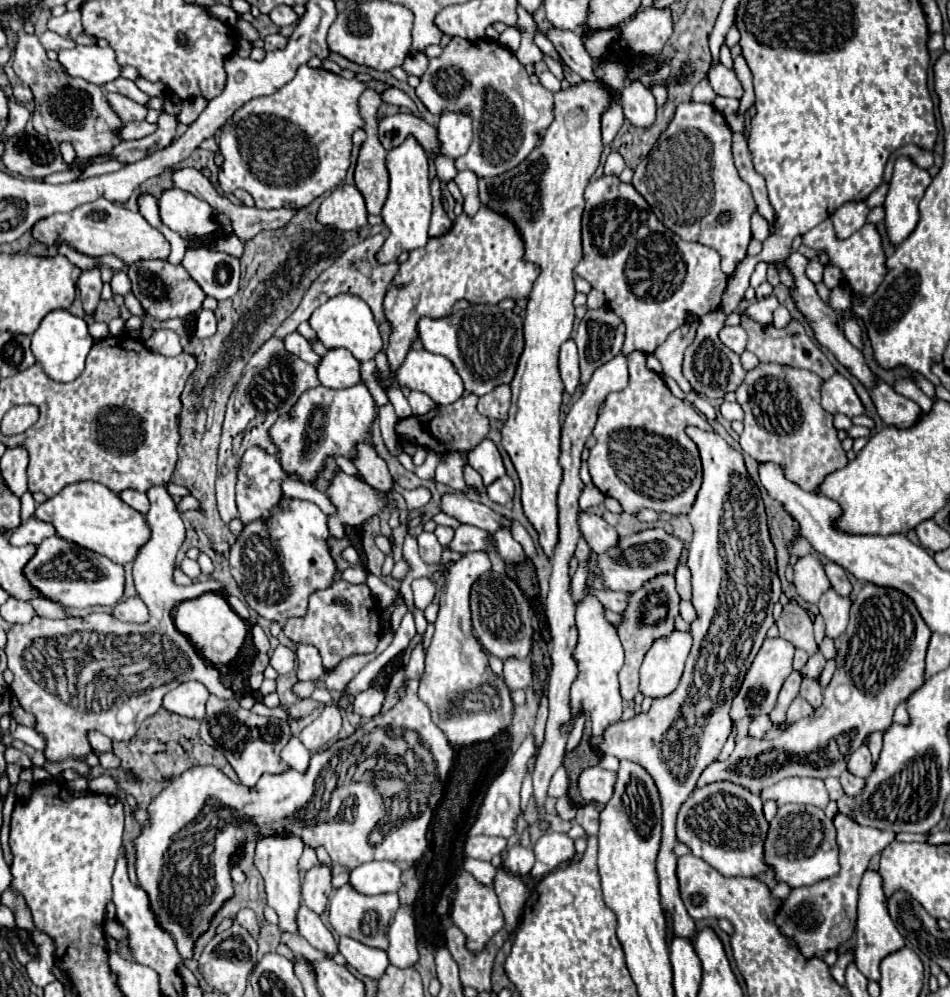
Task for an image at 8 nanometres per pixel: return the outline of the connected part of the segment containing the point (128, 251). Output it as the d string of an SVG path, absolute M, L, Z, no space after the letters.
M108 199L84 203L70 213L50 215L34 225L32 235L36 241L42 241L46 245L54 245L58 239L62 239L76 251L90 257L102 257L112 253L124 259L128 265L140 259L168 259L170 255L170 243L156 227L152 227L140 213L132 213L126 207L116 205Z

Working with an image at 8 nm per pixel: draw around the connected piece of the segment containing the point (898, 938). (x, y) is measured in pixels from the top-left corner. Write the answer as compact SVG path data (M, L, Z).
M866 871L862 885L860 885L860 899L858 899L858 921L856 921L856 965L860 969L860 973L868 979L868 981L880 981L880 961L902 949L904 947L904 937L898 933L898 929L894 927L894 921L888 915L888 907L886 907L886 897L882 891L882 879L876 871Z

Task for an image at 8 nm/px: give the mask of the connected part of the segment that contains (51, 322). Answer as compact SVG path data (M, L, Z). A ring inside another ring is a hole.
M64 309L50 311L32 335L32 353L36 361L42 365L42 369L50 379L64 381L64 383L76 379L84 371L84 361L92 345L94 345L94 339L88 333L86 321L80 317L74 317Z

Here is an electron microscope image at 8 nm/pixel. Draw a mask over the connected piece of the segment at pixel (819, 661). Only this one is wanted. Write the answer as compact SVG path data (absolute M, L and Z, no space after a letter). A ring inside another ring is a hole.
M816 651L816 653L814 653L814 655L812 655L808 661L806 661L806 665L802 667L800 675L802 675L802 677L806 677L806 679L814 679L814 677L818 677L818 675L822 673L824 663L826 663L824 655L822 655L820 651Z

